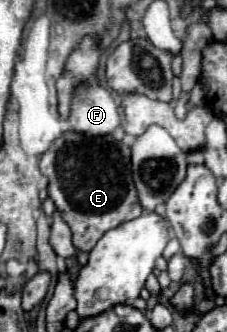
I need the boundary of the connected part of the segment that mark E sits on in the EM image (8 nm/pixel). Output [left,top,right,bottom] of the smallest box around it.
[39,132,143,252]

